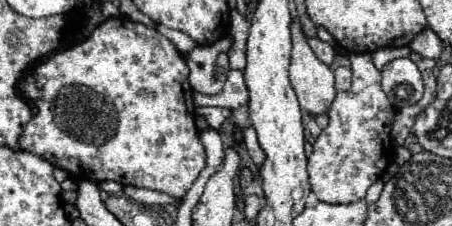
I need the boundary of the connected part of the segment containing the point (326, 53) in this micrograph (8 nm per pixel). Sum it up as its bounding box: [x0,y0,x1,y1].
[309,38,335,66]

